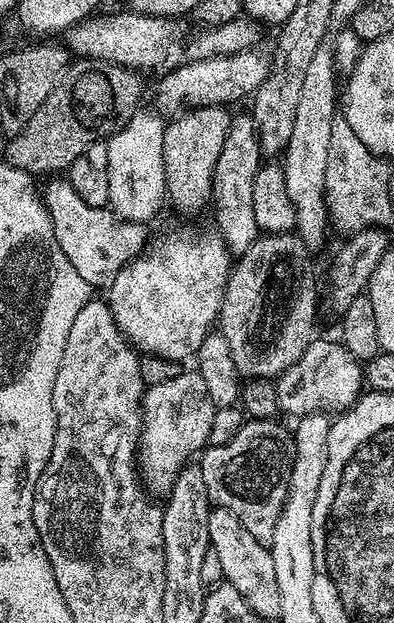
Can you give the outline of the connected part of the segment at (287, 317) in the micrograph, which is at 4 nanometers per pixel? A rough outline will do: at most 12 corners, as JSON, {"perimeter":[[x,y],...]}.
{"perimeter":[[262,234],[218,324],[239,377],[273,381],[315,340],[311,249]]}

